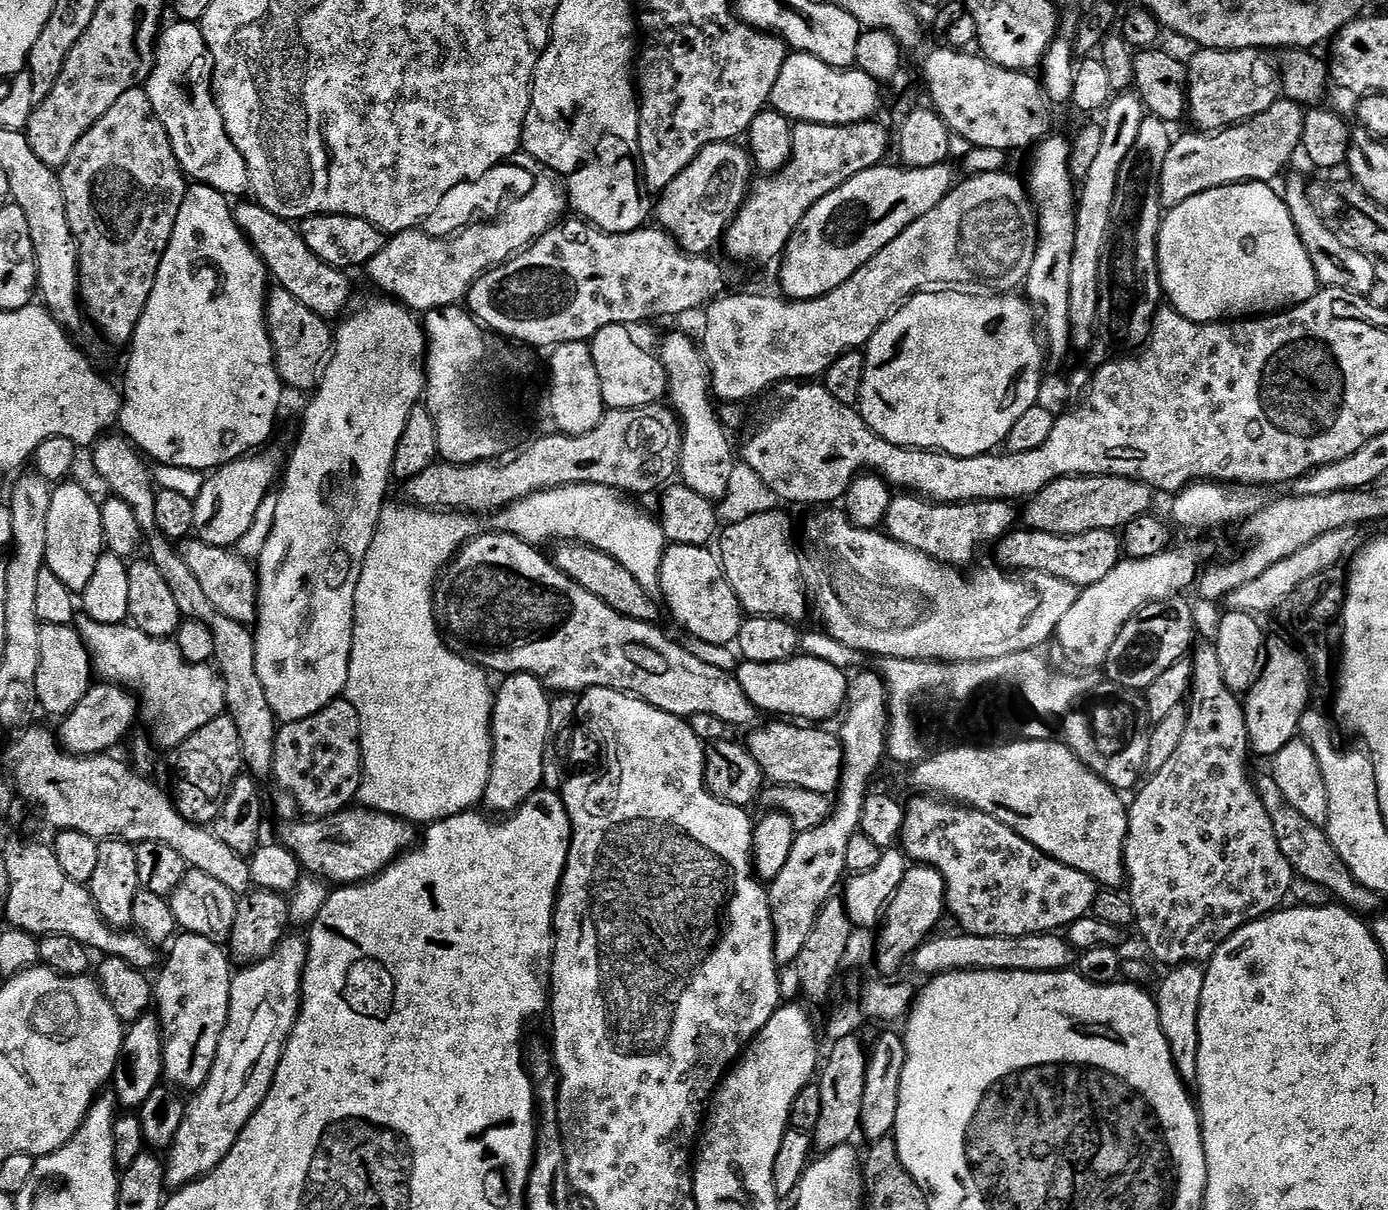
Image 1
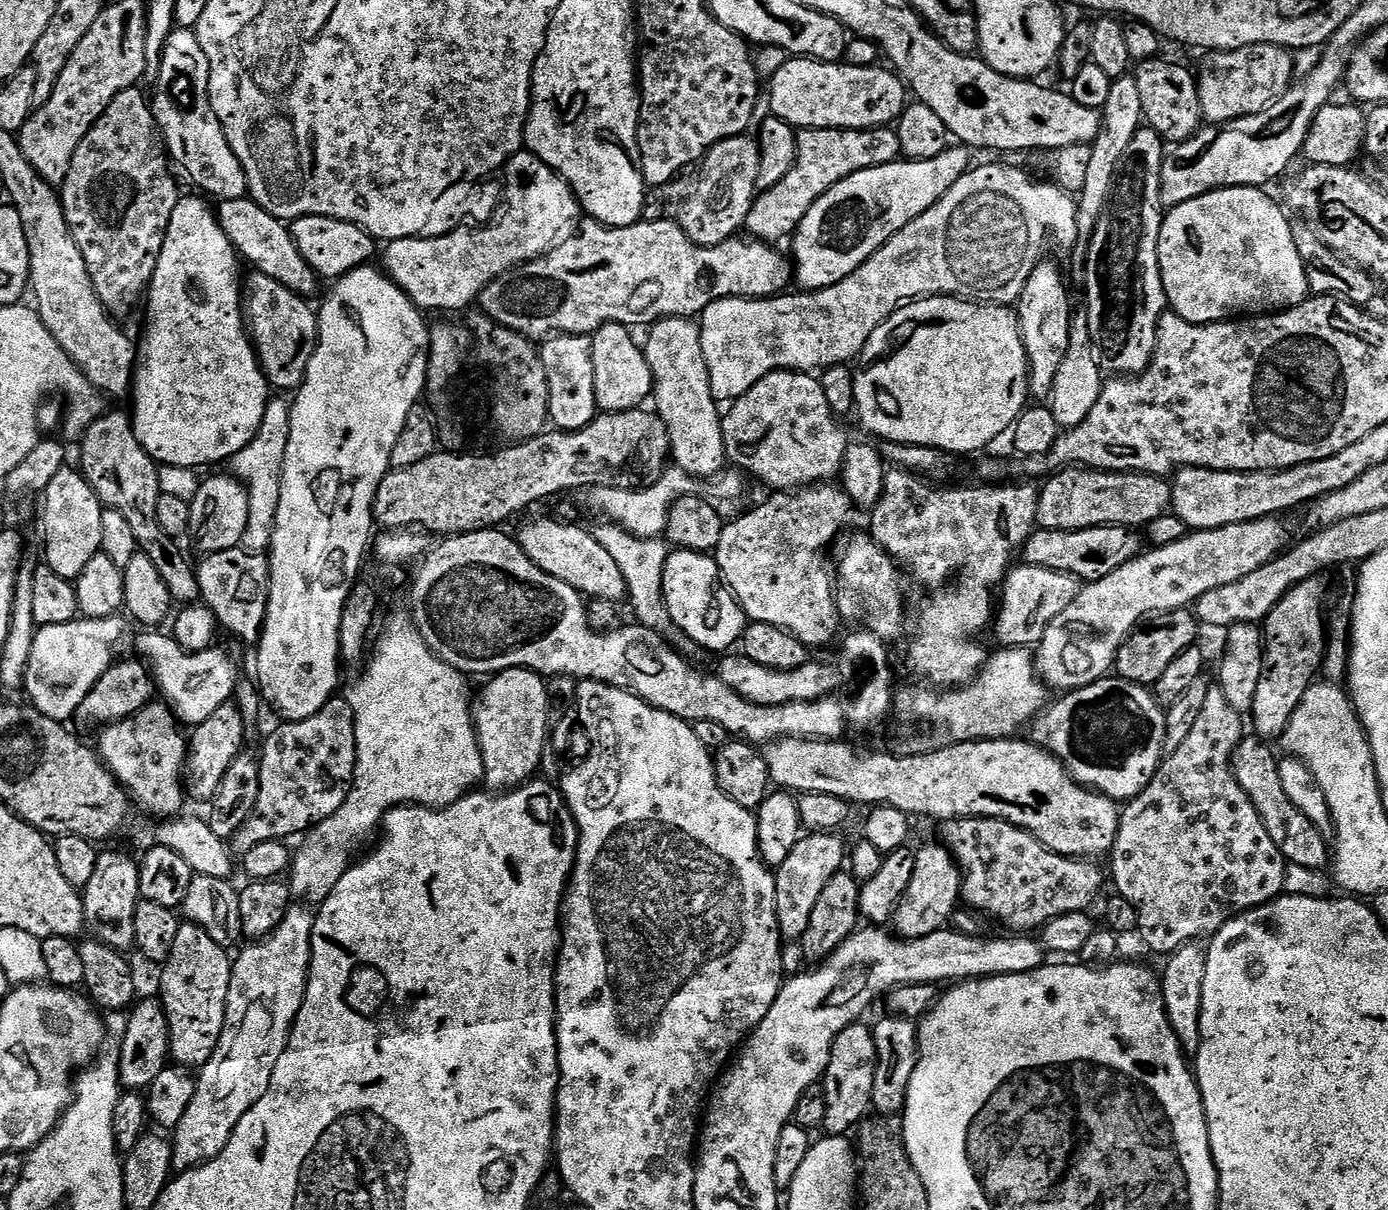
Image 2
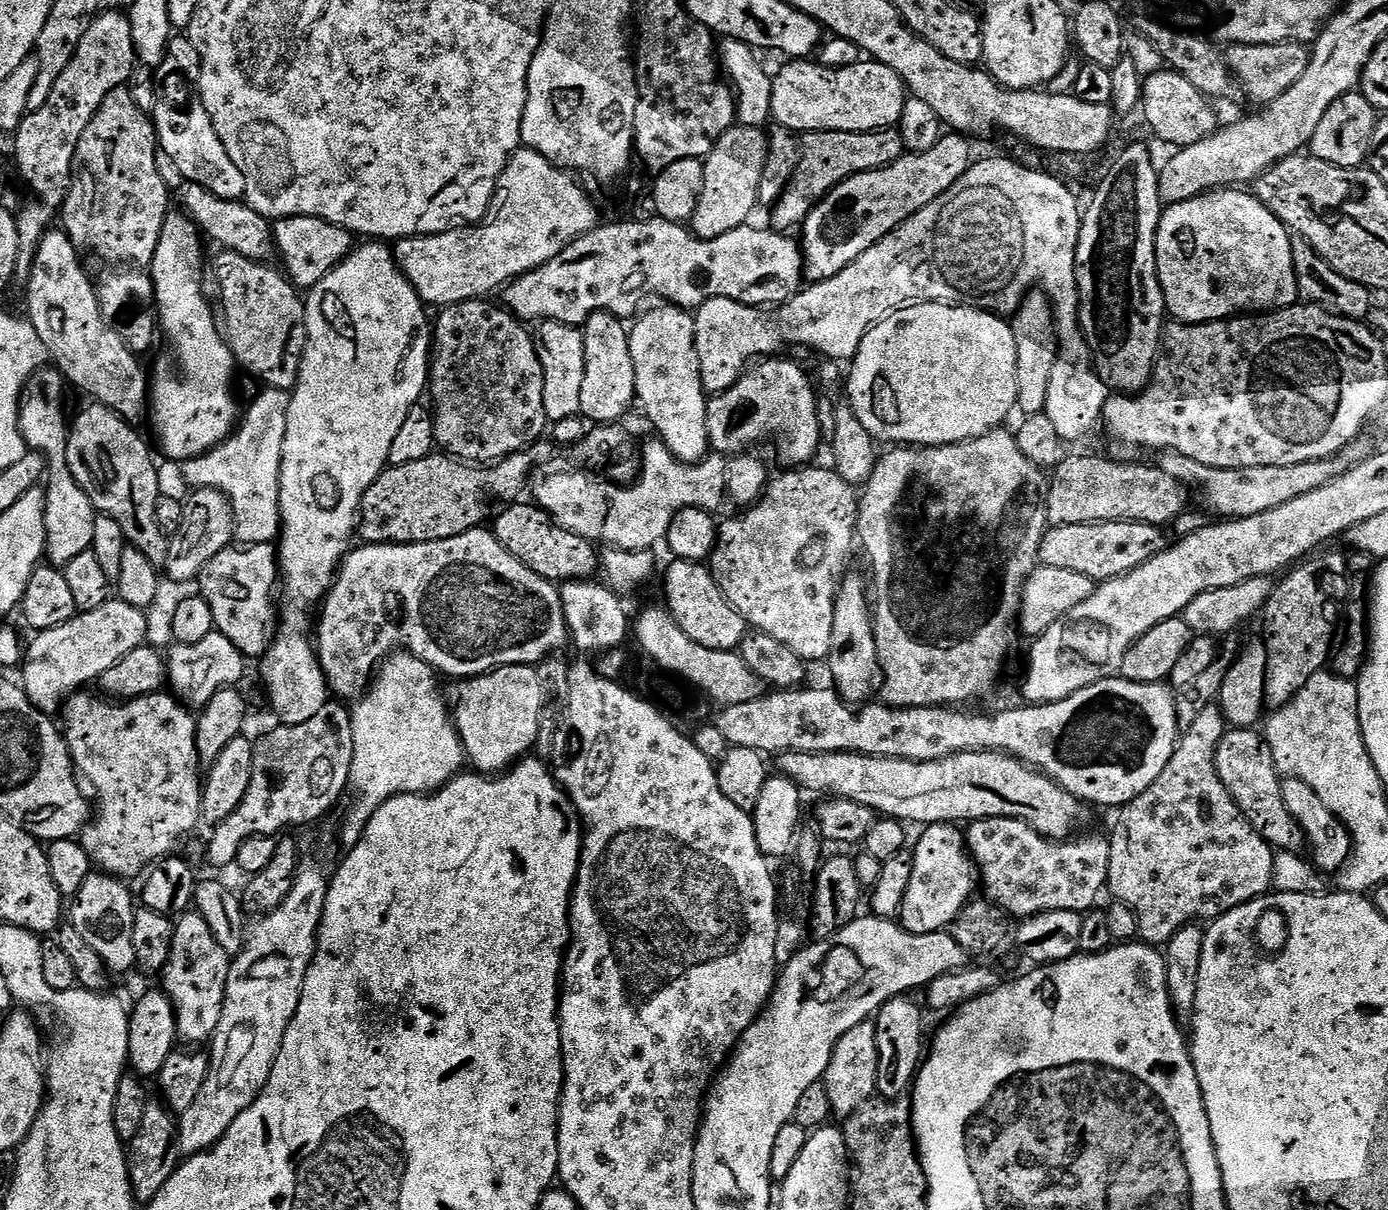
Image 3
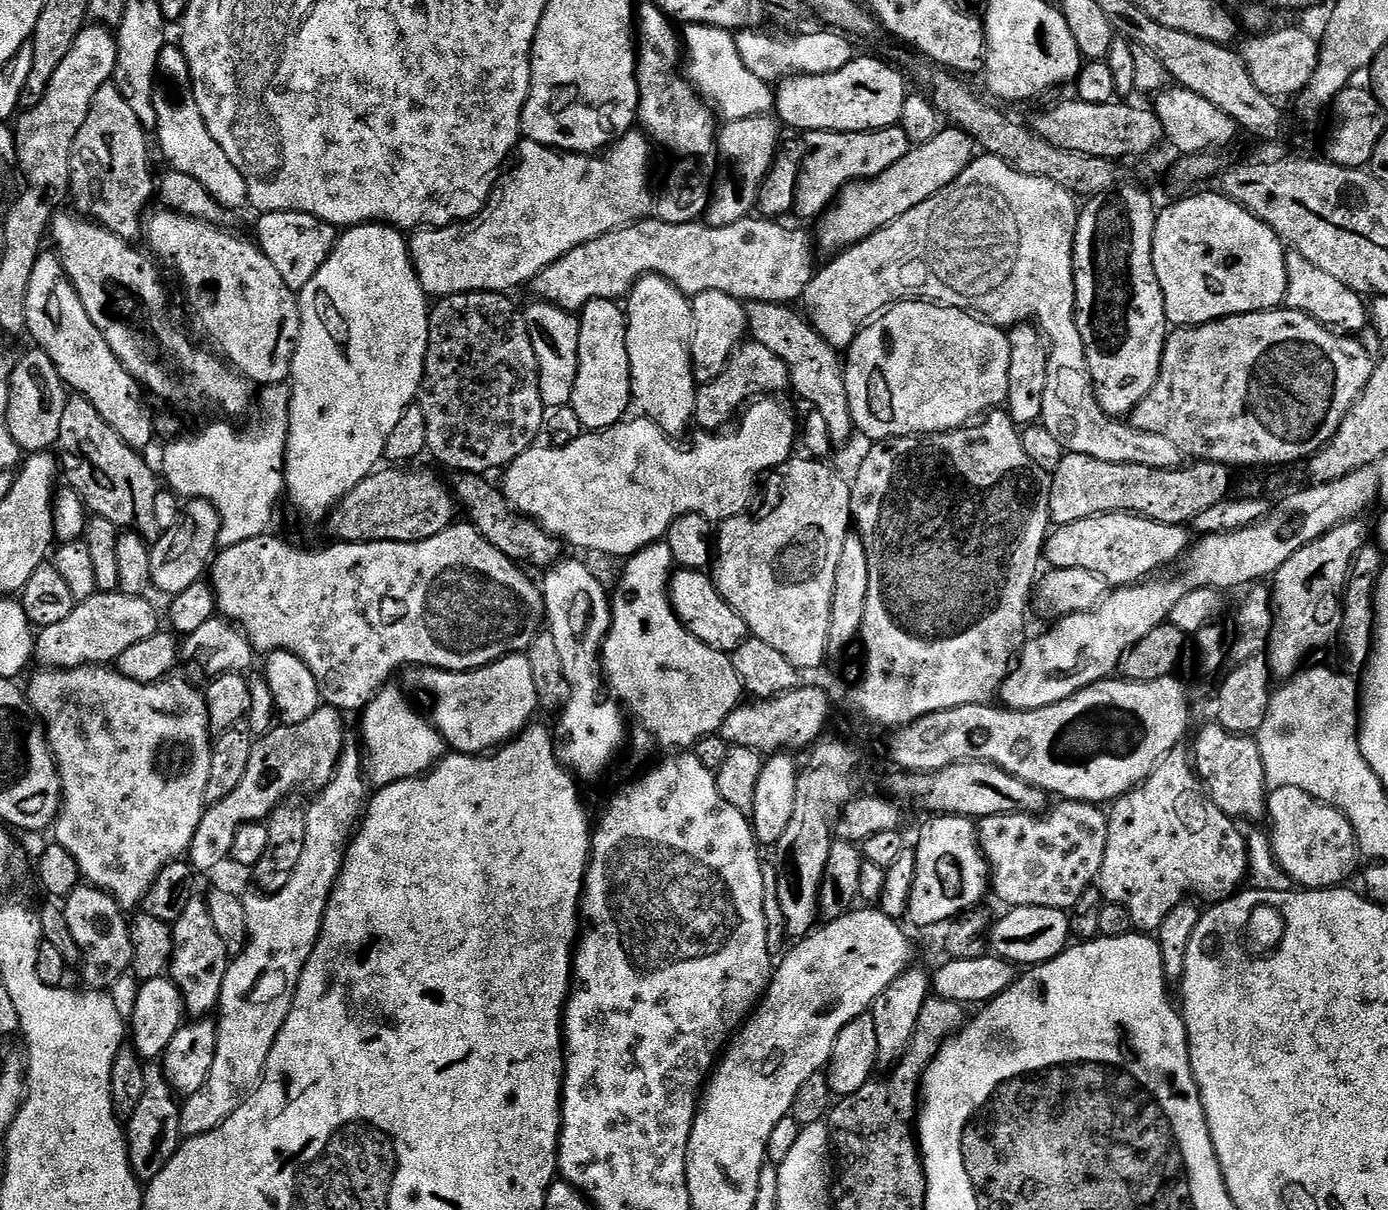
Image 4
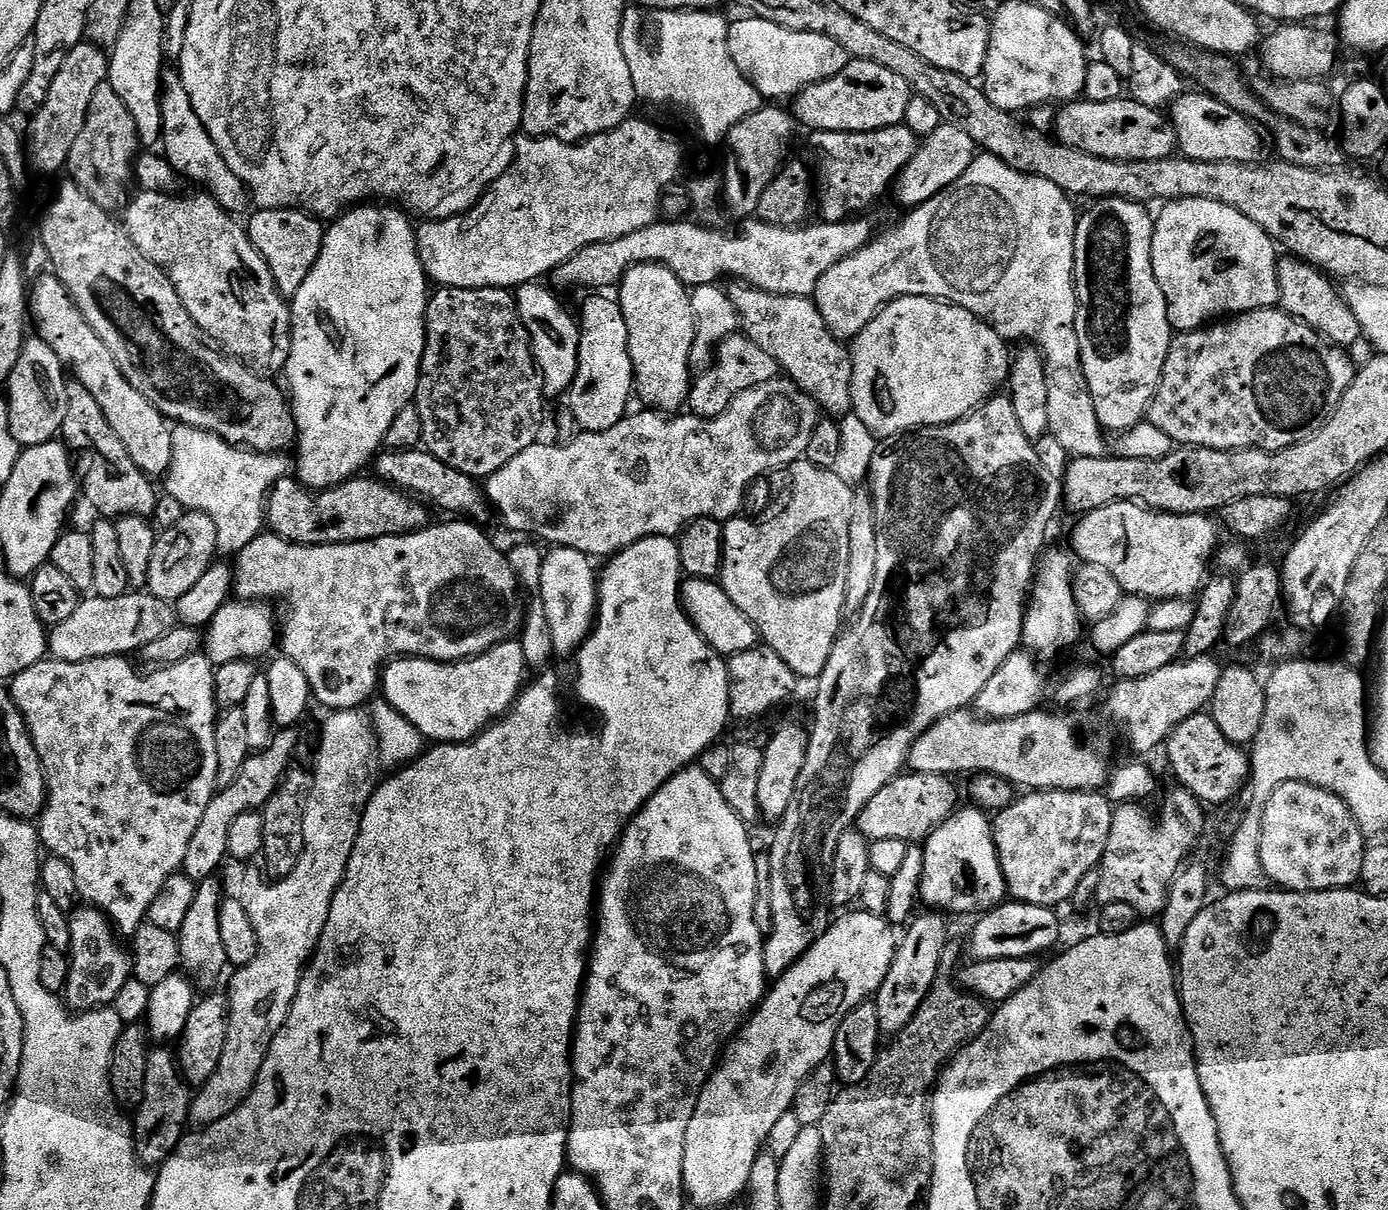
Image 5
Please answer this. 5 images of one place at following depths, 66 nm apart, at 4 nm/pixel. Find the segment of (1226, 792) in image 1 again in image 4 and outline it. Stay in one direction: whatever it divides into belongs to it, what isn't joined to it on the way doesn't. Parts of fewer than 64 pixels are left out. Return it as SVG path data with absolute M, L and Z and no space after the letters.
M1176 747L1173 752L1169 752L1163 760L1157 764L1152 773L1147 776L1139 788L1127 792L1125 796L1119 796L1118 799L1111 801L1108 817L1108 841L1106 842L1106 858L1102 862L1102 870L1098 877L1098 885L1103 899L1110 904L1121 904L1130 910L1130 918L1132 919L1132 927L1141 934L1155 933L1161 926L1162 922L1166 922L1166 914L1170 914L1170 910L1174 910L1179 904L1185 903L1188 891L1197 892L1202 899L1207 902L1219 902L1229 894L1235 893L1241 887L1240 883L1246 880L1249 875L1248 862L1248 842L1245 833L1240 833L1241 826L1231 816L1228 816L1215 805L1211 797L1208 795L1208 789L1203 781L1196 775L1196 769L1193 767L1193 761L1190 759L1189 753L1183 752L1183 747Z

